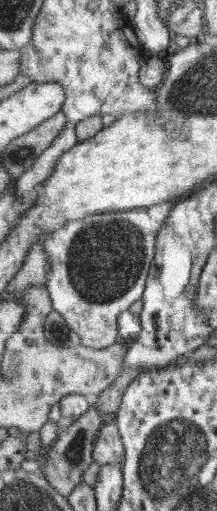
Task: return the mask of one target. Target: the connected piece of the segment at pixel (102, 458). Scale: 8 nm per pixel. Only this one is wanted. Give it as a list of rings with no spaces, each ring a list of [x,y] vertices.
[[[116,423],[103,424],[94,443],[94,460],[102,466],[125,463],[126,446]]]

